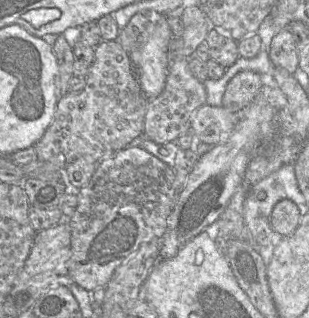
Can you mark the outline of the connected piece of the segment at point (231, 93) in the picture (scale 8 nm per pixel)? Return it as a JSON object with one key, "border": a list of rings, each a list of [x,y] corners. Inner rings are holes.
{"border":[[[244,70],[229,81],[223,95],[222,106],[230,110],[243,111],[262,87],[259,73]]]}

